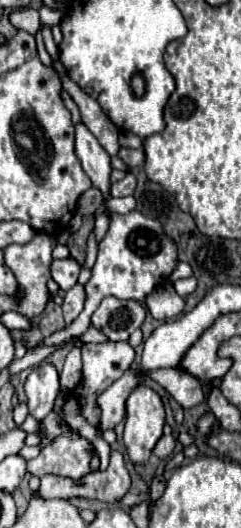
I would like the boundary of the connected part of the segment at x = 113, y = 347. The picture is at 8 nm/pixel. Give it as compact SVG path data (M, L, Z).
M109 341L109 343L101 343L101 345L85 343L81 347L81 353L83 353L83 379L75 387L73 397L81 403L81 409L83 409L83 415L87 417L87 421L91 425L97 425L97 405L95 405L97 395L129 369L129 365L133 363L135 351L127 341Z

